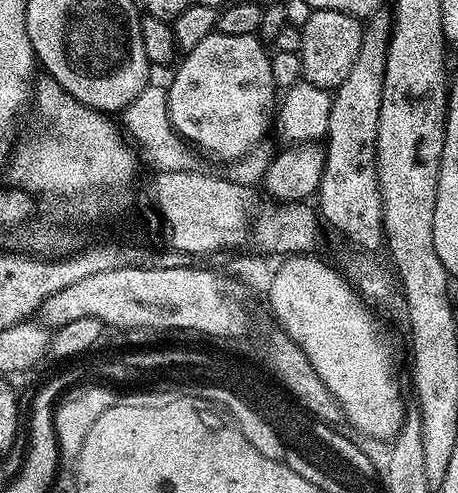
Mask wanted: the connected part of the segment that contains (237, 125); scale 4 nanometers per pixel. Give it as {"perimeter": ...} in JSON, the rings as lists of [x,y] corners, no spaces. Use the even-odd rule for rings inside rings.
{"perimeter":[[[215,30],[202,37],[202,41],[183,56],[180,68],[172,75],[172,84],[166,87],[168,120],[172,123],[172,130],[197,152],[205,151],[212,159],[240,159],[263,137],[267,127],[269,130],[278,103],[278,89],[270,73],[269,48],[263,46],[267,47],[255,34],[230,37]]]}

